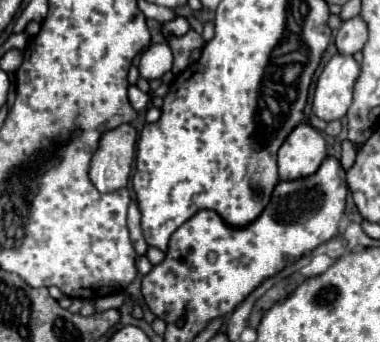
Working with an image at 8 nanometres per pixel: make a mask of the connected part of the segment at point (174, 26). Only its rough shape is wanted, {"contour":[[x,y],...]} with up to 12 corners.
{"contour":[[185,18],[163,24],[163,34],[183,36],[189,30]]}

